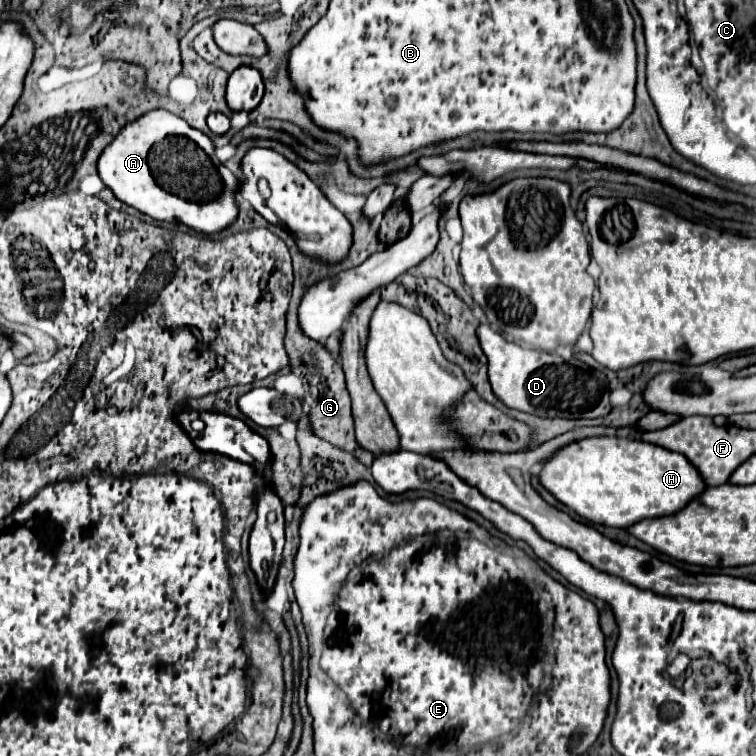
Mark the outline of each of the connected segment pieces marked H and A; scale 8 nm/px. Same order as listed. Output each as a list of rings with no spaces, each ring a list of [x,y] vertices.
[[[592,436],[566,444],[544,462],[538,480],[578,516],[612,528],[628,528],[646,518],[678,512],[706,488],[682,454],[618,436]]]
[[[150,110],[128,122],[104,148],[96,168],[114,196],[154,220],[182,222],[198,232],[214,234],[238,216],[234,194],[238,178],[214,160],[212,140],[168,110]]]

